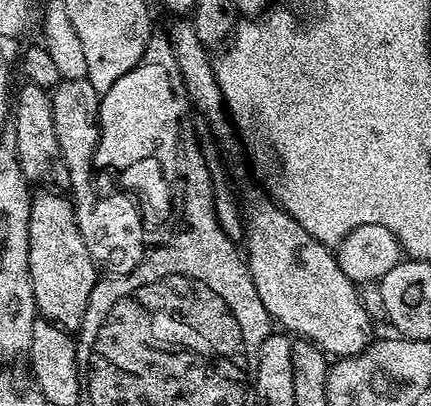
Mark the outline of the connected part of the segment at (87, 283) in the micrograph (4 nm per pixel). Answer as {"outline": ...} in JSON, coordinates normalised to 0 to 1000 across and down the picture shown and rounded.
{"outline":[[[95,475],[77,485],[72,534],[63,559],[67,616],[63,638],[72,658],[72,717],[81,717],[81,746],[88,773],[107,791],[142,803],[153,815],[179,815],[188,808],[188,788],[202,766],[202,736],[211,736],[211,717],[230,690],[230,655],[202,618],[202,599],[188,576],[190,557],[179,554],[179,525],[169,505],[151,485],[132,475]]]}

